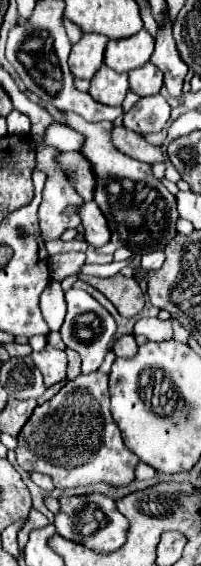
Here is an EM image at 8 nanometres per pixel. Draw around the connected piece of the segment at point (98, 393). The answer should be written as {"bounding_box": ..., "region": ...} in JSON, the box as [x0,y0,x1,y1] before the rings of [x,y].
{"bounding_box":[17,371,139,489],"region":[[[93,371],[89,375],[79,375],[73,381],[67,381],[63,389],[47,403],[37,405],[31,419],[25,423],[25,427],[19,433],[19,447],[17,447],[17,461],[21,467],[29,471],[39,471],[53,477],[53,483],[57,489],[71,489],[79,485],[93,485],[93,483],[107,483],[113,487],[125,487],[135,481],[135,467],[139,463],[139,457],[131,453],[123,439],[121,431],[115,425],[111,413],[109,413],[109,375],[103,371]]]}

